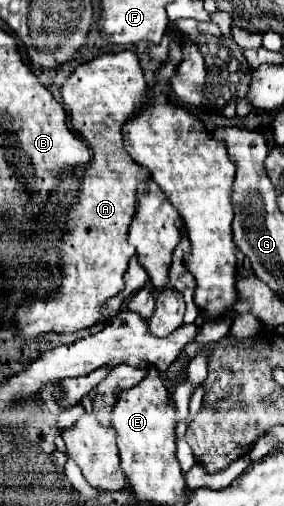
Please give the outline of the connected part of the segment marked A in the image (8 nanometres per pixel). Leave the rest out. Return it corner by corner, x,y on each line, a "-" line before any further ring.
125,50
119,54
103,54
99,58
93,58
81,64
63,84
61,96
65,106
71,104
67,106
71,114
71,124
83,136
83,140
87,140
93,152
93,160
91,160
91,168
87,168
81,180
79,202
71,206
71,220
67,224
65,238
63,238
61,260
59,260
59,266
63,270
63,284
57,288
57,292
49,300
33,300
29,310
21,308
17,312
17,328
25,336
37,336
45,332
77,332
83,328
91,328
93,324
99,322
107,300
117,296
125,288
123,272
127,270
129,258
135,254
135,250
127,242
127,230
135,212
137,186
148,180
148,172
145,168
141,168
134,161
129,164
129,154
123,148
123,134
121,134
123,122
131,120
151,100
149,88
145,84
143,72
139,68
139,58
135,56
135,52

